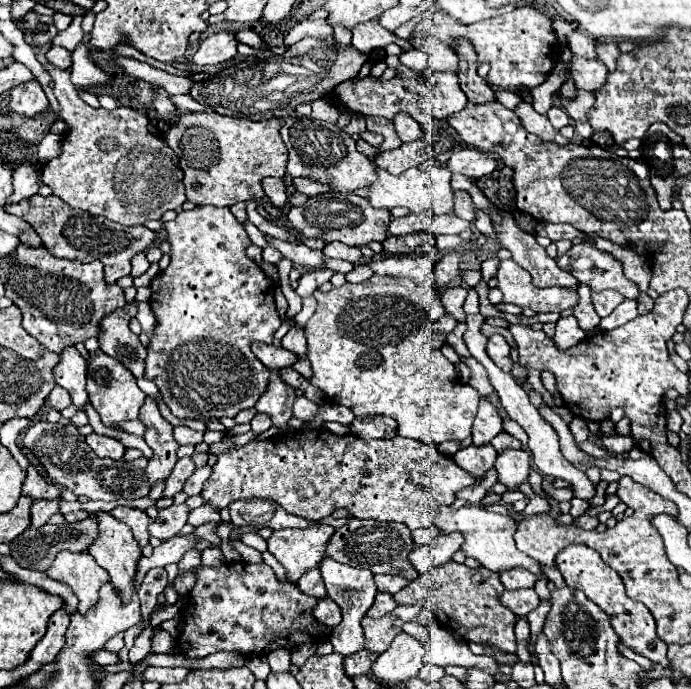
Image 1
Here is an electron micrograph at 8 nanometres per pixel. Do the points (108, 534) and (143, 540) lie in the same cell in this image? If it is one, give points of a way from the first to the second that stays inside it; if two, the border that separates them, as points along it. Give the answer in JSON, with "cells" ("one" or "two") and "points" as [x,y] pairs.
{"cells":"two","points":[[110,512],[113,518],[116,518],[119,522],[124,522],[131,529],[136,543],[141,548]]}

